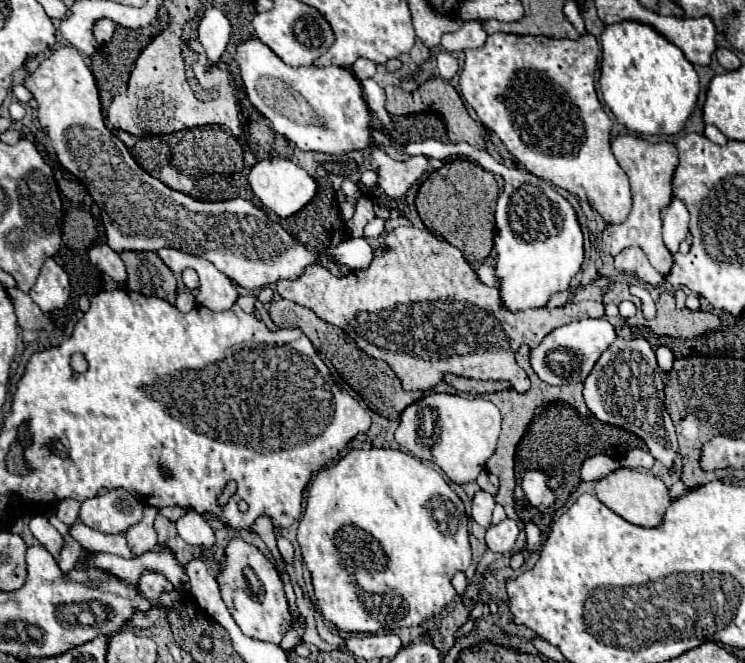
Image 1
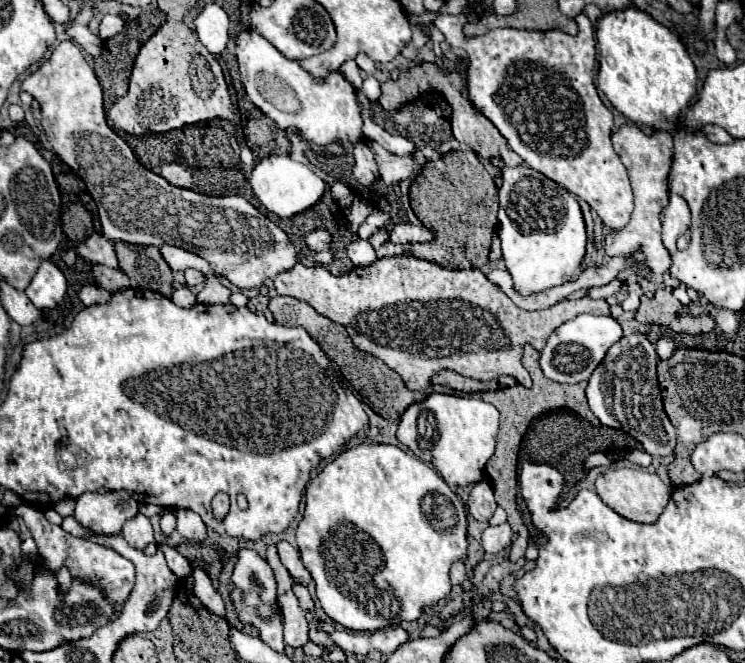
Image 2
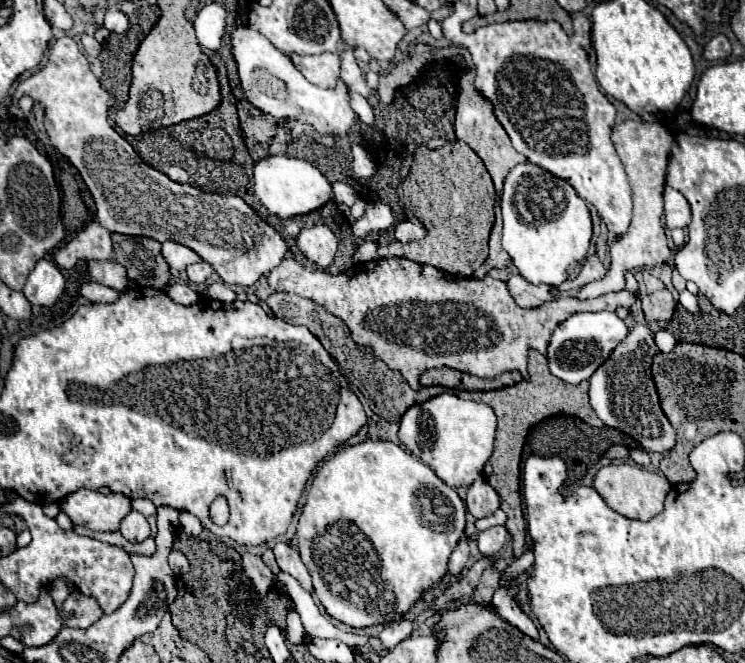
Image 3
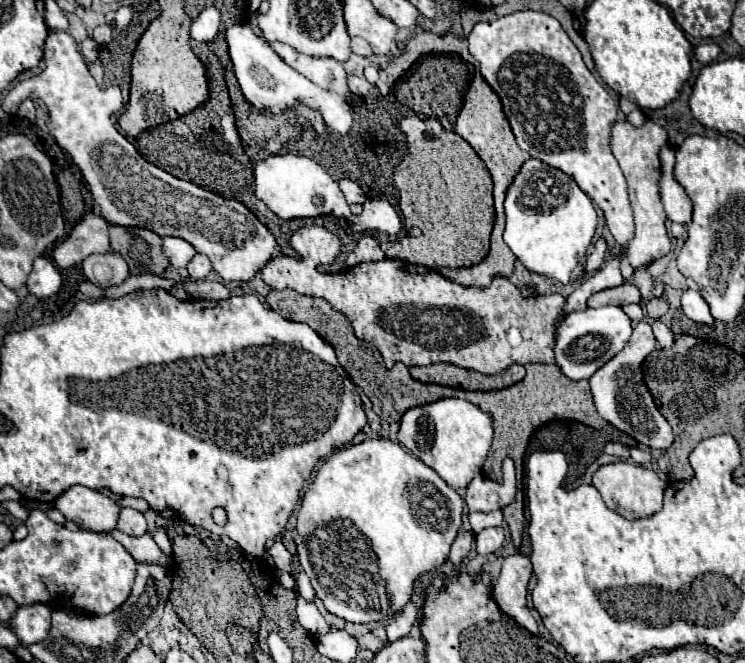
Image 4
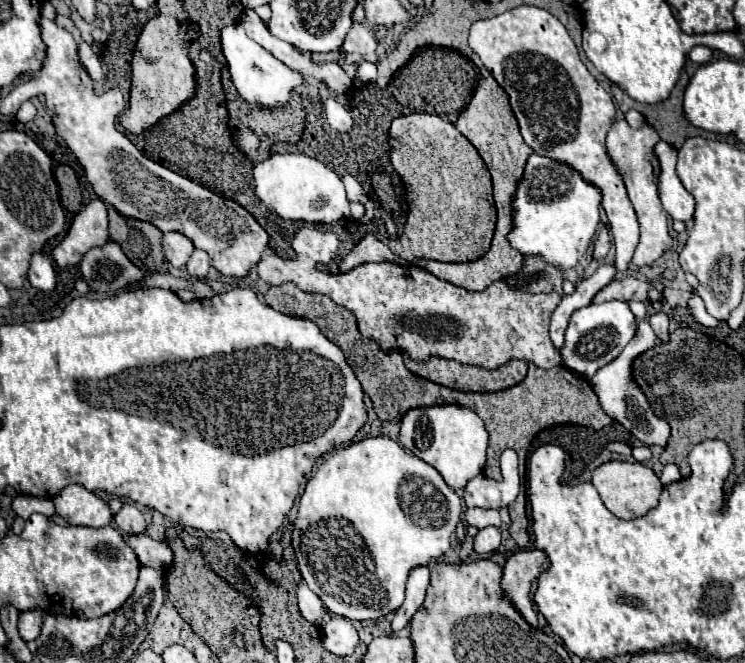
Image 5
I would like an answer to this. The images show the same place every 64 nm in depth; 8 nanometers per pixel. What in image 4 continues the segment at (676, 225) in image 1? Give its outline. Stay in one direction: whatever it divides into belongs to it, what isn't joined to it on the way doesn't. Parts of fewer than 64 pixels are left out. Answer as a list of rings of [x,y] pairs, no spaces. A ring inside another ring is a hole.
[[[662,146],[660,162],[662,162],[662,178],[660,178],[660,196],[664,202],[664,210],[670,222],[690,224],[692,222],[692,200],[686,190],[674,178],[674,148]]]

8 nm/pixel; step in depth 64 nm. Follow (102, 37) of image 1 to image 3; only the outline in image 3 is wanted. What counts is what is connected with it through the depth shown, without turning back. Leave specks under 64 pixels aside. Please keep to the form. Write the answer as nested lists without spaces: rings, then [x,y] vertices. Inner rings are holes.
[[[110,10],[104,17],[104,28],[110,32],[124,33],[129,27],[128,17],[120,10]]]

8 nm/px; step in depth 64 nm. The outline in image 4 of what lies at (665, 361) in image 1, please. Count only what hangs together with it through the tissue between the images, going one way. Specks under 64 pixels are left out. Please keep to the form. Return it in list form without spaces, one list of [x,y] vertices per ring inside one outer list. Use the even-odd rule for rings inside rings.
[[[654,320],[652,330],[654,330],[654,336],[662,348],[670,348],[674,344],[674,334],[662,320]]]

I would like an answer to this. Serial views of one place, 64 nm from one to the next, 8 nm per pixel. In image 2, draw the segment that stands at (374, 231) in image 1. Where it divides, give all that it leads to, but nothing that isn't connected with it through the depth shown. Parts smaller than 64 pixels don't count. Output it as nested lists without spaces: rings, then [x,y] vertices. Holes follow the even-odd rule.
[[[372,210],[372,214],[360,224],[358,236],[368,240],[372,234],[376,234],[380,228],[386,228],[390,222],[390,216],[384,210]]]

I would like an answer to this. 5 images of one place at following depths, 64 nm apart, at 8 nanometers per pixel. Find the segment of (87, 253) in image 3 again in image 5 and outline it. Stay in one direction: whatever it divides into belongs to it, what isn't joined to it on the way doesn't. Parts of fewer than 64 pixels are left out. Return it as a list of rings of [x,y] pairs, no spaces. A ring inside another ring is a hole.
[[[94,196],[94,198],[74,216],[68,234],[66,234],[64,240],[52,250],[52,256],[54,256],[54,260],[56,260],[56,264],[58,264],[60,268],[76,266],[90,248],[94,248],[94,246],[104,246],[106,242],[108,242],[108,204],[106,204],[100,196]]]

